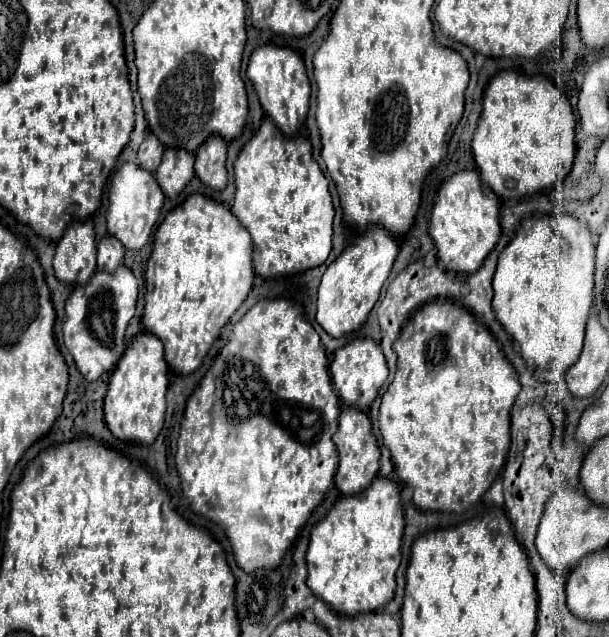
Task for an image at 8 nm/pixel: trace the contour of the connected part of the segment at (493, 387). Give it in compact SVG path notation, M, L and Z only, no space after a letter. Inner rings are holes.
M434 300L424 306L420 306L408 324L402 328L398 340L394 342L394 352L398 354L398 370L394 376L394 382L388 386L388 390L382 396L382 406L380 406L380 434L384 440L384 446L392 454L392 462L396 466L396 472L402 482L406 482L412 488L412 498L414 504L420 510L446 510L446 512L464 512L468 510L474 502L482 498L482 494L492 486L496 480L498 472L504 466L504 458L510 446L510 410L522 390L518 372L512 368L512 364L506 360L498 340L492 336L492 332L484 326L478 324L476 318L462 306L456 306L454 302L448 300Z

